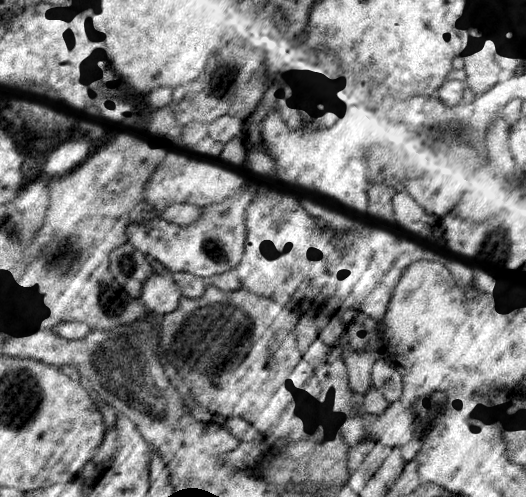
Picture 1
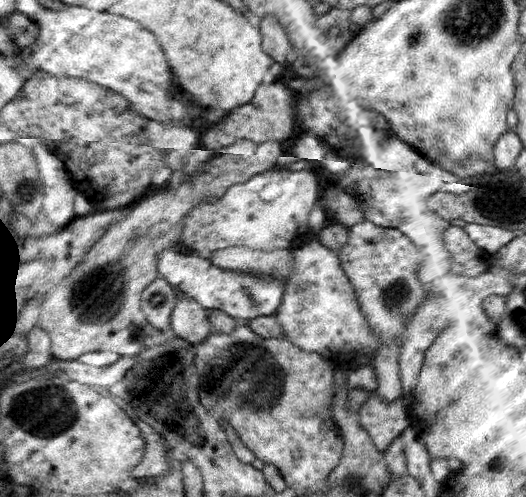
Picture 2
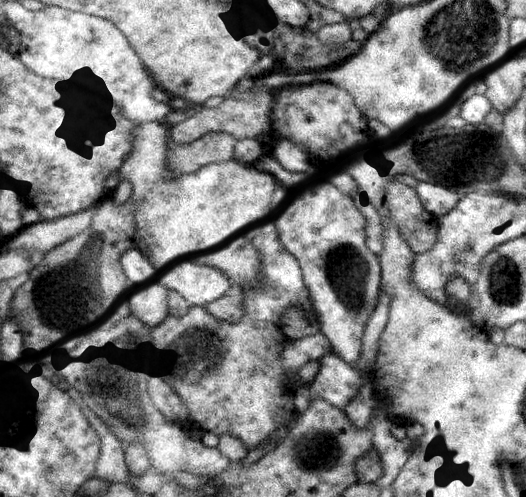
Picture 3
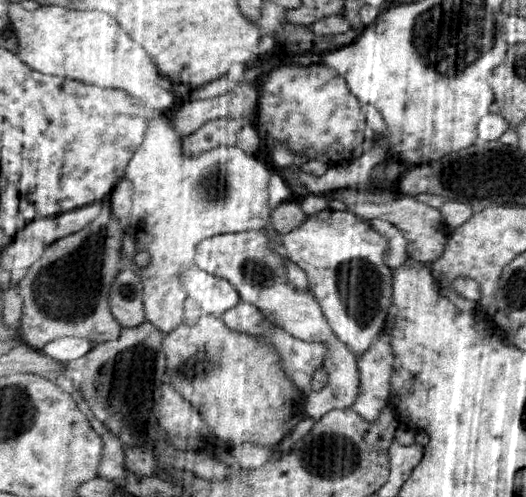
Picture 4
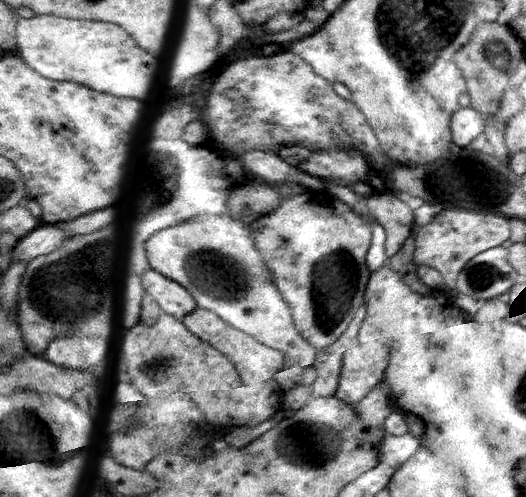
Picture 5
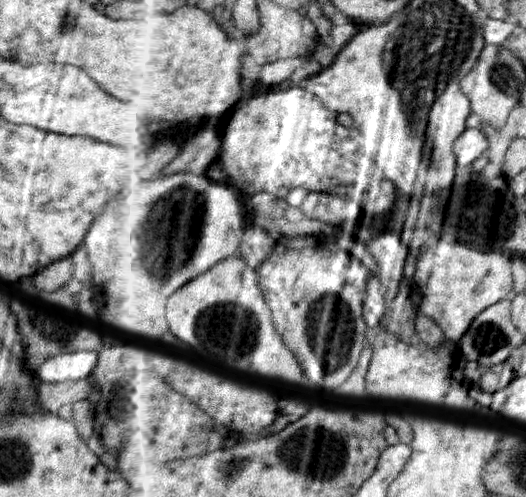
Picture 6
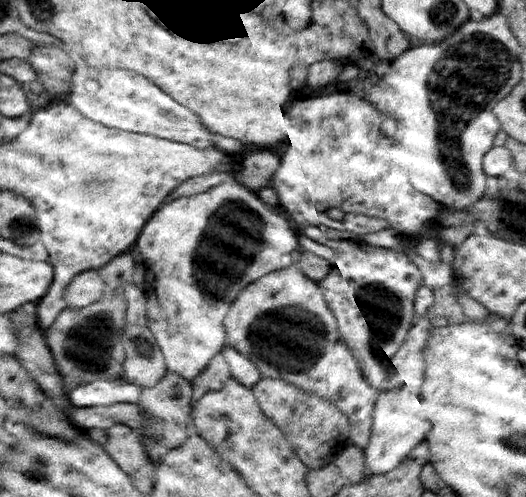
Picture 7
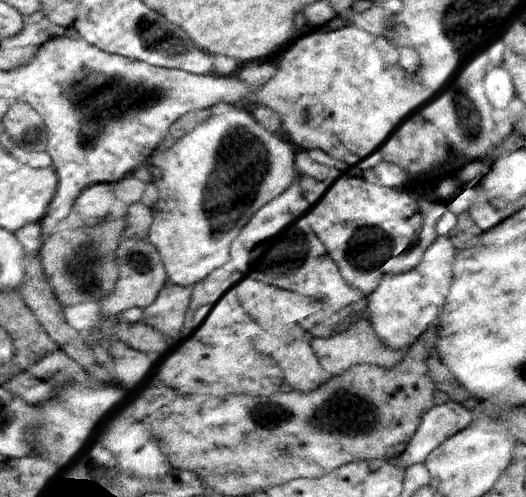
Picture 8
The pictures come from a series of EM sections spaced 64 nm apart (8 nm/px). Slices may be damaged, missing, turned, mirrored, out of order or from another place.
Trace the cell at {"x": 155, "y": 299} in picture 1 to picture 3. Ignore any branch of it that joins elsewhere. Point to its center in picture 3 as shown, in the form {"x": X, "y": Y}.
{"x": 150, "y": 303}

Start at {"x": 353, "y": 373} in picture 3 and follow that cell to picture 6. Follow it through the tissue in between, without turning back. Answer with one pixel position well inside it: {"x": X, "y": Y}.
{"x": 225, "y": 319}

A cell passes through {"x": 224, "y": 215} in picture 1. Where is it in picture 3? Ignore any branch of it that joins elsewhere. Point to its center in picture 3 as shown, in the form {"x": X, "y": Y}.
{"x": 200, "y": 286}

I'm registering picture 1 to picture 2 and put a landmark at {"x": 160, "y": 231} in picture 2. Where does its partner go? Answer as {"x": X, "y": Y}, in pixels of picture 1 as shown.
{"x": 112, "y": 192}

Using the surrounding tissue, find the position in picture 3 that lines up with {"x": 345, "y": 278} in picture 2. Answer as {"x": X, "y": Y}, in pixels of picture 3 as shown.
{"x": 288, "y": 249}

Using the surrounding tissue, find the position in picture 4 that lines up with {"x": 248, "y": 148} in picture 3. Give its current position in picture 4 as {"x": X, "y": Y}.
{"x": 246, "y": 137}

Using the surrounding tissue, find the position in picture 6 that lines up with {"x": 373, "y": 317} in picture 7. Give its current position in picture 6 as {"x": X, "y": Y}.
{"x": 325, "y": 333}

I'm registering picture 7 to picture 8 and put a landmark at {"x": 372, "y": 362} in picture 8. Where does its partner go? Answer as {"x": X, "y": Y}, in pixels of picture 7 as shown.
{"x": 364, "y": 482}

